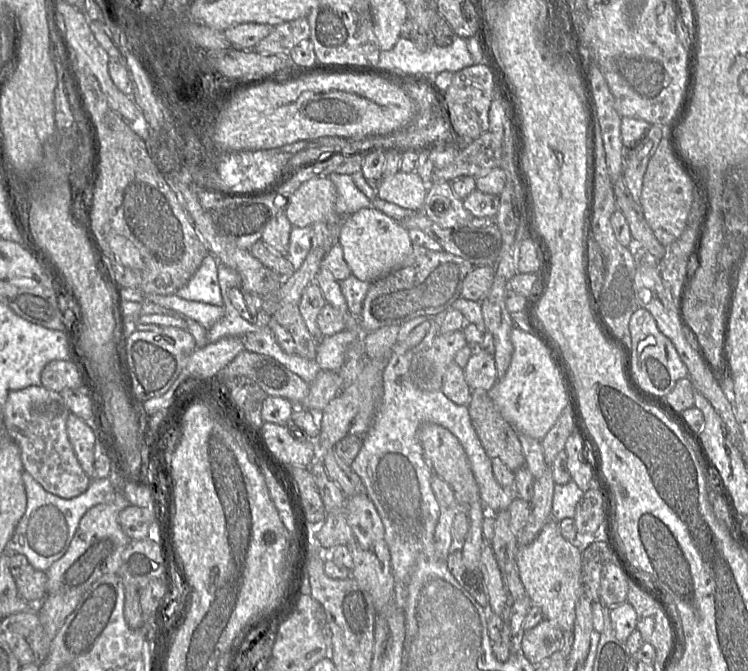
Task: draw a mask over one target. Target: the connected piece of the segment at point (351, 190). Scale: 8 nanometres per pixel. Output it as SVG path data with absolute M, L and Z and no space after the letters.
M332 173L328 178L337 190L335 211L341 217L347 217L362 208L372 206L372 201L355 185L351 175Z

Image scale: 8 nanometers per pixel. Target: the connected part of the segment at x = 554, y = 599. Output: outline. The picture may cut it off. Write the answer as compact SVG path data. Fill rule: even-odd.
M550 518L536 539L527 546L518 546L516 563L519 577L531 605L542 609L544 618L555 623L563 632L573 630L576 601L582 579L582 547L563 538L559 522Z

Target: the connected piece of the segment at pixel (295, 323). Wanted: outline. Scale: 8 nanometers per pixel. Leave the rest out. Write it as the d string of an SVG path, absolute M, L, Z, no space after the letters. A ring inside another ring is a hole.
M298 305L282 306L272 315L267 326L284 352L315 360L317 342L307 330Z

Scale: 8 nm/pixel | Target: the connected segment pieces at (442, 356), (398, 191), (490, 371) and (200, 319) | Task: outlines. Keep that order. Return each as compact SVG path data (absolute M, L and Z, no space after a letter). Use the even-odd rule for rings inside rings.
M462 330L438 334L431 346L415 353L410 365L413 384L423 391L441 390L448 366L456 353L468 345Z
M398 171L395 175L383 178L375 185L377 197L402 208L422 211L428 191L421 177L414 172Z
M472 353L464 368L465 380L471 390L490 392L497 383L497 369L493 355Z
M144 294L144 300L149 300L162 307L190 317L206 330L210 329L224 315L224 308L222 306L182 299L175 294Z

